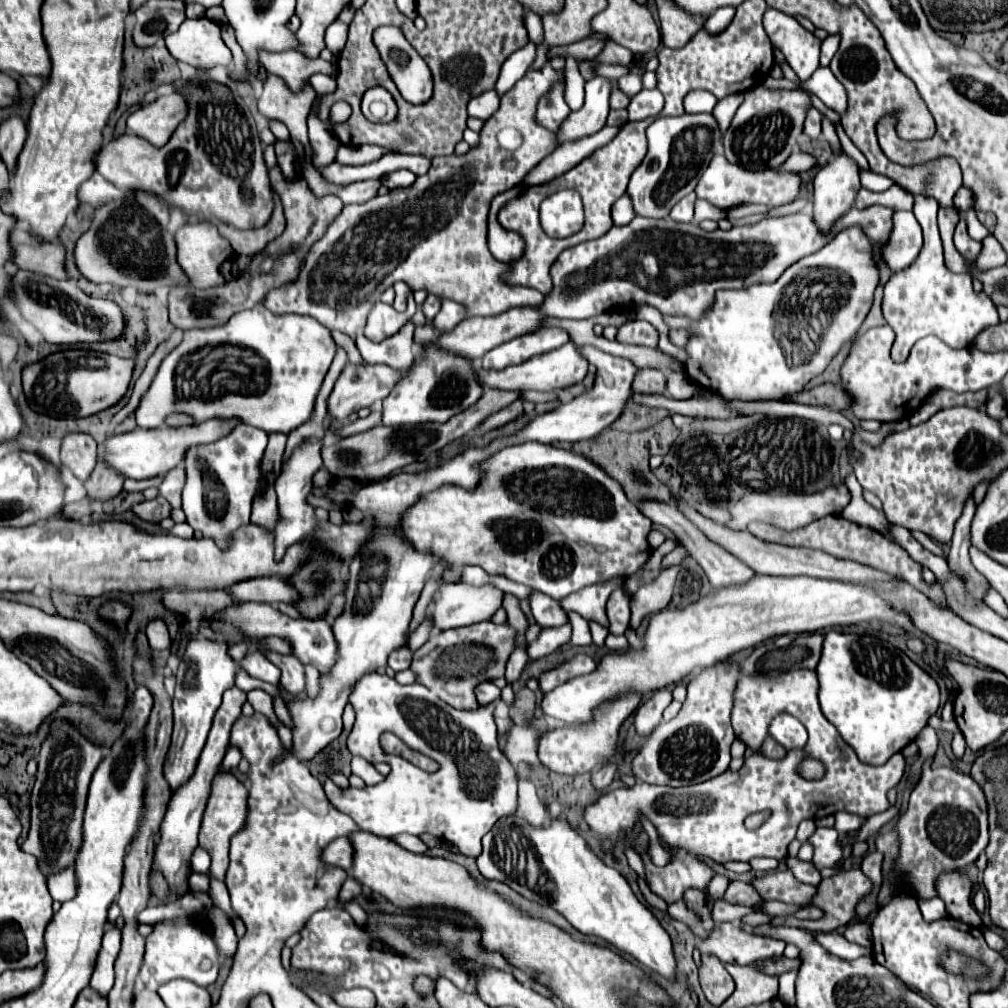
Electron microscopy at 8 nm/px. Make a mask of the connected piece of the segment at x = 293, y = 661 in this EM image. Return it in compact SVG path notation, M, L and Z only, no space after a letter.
M265 652L265 656L277 668L281 668L281 686L285 686L289 694L299 696L305 690L305 672L303 672L303 664L299 662L299 658L283 656L277 652Z

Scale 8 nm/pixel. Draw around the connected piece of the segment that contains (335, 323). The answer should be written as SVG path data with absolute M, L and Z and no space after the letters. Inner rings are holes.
M543 66L539 72L529 70L501 98L499 110L483 124L479 132L479 144L467 154L437 156L433 158L431 170L419 176L413 186L393 188L389 194L375 196L367 204L345 206L343 212L329 226L327 234L309 250L299 278L293 284L287 284L287 290L277 290L275 294L269 294L265 300L265 308L275 314L289 312L305 314L315 320L329 320L329 330L341 330L349 336L355 336L359 328L359 322L355 320L367 318L371 306L377 302L377 290L381 296L389 286L399 280L407 282L413 290L425 288L429 294L447 296L455 302L461 302L471 316L495 316L515 306L537 306L543 294L527 286L507 286L507 282L503 282L503 274L509 270L509 264L497 262L487 248L487 212L489 202L495 198L495 194L501 194L521 184L529 170L555 150L555 134L543 130L535 122L537 100L539 96L547 94L547 90L555 82L557 72L551 66ZM501 128L517 128L523 136L523 144L513 152L501 148L497 142L497 134Z

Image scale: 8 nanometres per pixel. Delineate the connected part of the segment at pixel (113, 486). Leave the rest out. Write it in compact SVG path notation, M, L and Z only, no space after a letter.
M97 462L91 478L85 482L85 488L93 500L105 502L123 490L123 482L125 478L119 478L115 470L111 470L111 466L103 466L103 462Z

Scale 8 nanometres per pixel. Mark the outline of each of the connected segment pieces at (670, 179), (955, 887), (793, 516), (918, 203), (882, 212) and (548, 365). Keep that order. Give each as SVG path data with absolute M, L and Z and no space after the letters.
M701 112L657 118L647 128L647 156L631 174L631 182L627 186L635 212L645 218L667 218L673 204L695 190L699 176L709 166L719 140L721 130L713 114Z
M943 874L939 878L939 898L947 906L947 914L955 920L963 920L969 926L983 926L975 906L971 904L973 882L965 874Z
M845 484L829 486L815 494L779 494L779 496L775 496L775 494L767 494L767 492L751 492L751 494L745 494L739 502L735 502L731 506L733 520L727 526L735 528L735 530L743 530L743 528L747 528L749 522L767 522L781 530L795 530L795 528L803 528L803 526L811 524L813 520L819 520L827 514L839 514L849 504L849 500L851 500L851 494Z
M915 194L913 198L913 214L923 228L925 244L919 252L919 258L915 258L915 262L907 266L907 270L901 270L887 280L883 294L883 316L897 334L891 356L899 362L903 362L909 354L909 348L925 336L937 336L951 348L967 348L979 332L983 332L987 326L999 324L997 308L991 300L987 300L983 292L973 292L971 276L953 274L945 266L943 246L937 228L939 204L925 194Z
M871 206L867 210L851 208L843 218L839 218L831 234L835 236L839 230L853 224L859 224L871 240L887 242L887 234L891 234L891 226L893 226L893 210L885 206Z
M567 342L563 344L559 350L551 350L543 356L535 356L519 366L511 366L505 368L501 372L493 372L493 370L479 370L479 382L487 388L499 388L499 390L561 390L567 388L571 384L577 384L585 378L587 374L587 366L589 362L583 358L583 354L579 354L579 346L575 342Z

